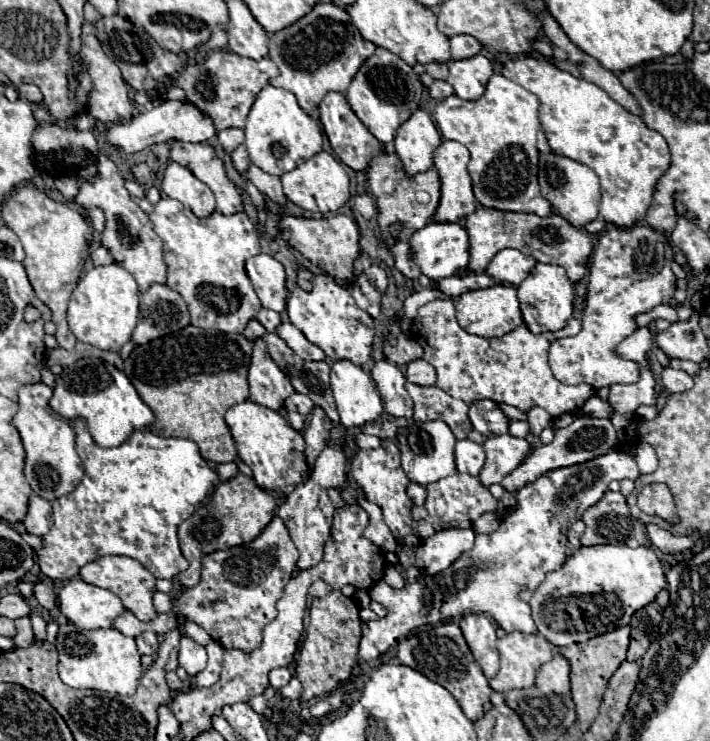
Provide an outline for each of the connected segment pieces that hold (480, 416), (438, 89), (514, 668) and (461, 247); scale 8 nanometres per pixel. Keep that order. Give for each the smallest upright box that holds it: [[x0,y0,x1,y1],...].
[[470,398,508,436],[428,80,454,100],[490,632,554,692],[410,222,468,280]]

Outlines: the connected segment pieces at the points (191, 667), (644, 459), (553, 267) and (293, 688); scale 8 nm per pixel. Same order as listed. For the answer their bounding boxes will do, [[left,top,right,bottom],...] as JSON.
[[178,634,206,676],[636,442,658,474],[518,262,574,332],[280,676,302,698]]

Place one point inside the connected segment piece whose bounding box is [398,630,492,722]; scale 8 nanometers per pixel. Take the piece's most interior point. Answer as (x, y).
(445, 658)

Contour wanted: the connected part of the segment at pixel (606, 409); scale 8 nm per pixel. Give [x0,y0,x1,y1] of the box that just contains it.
[580,396,612,418]

